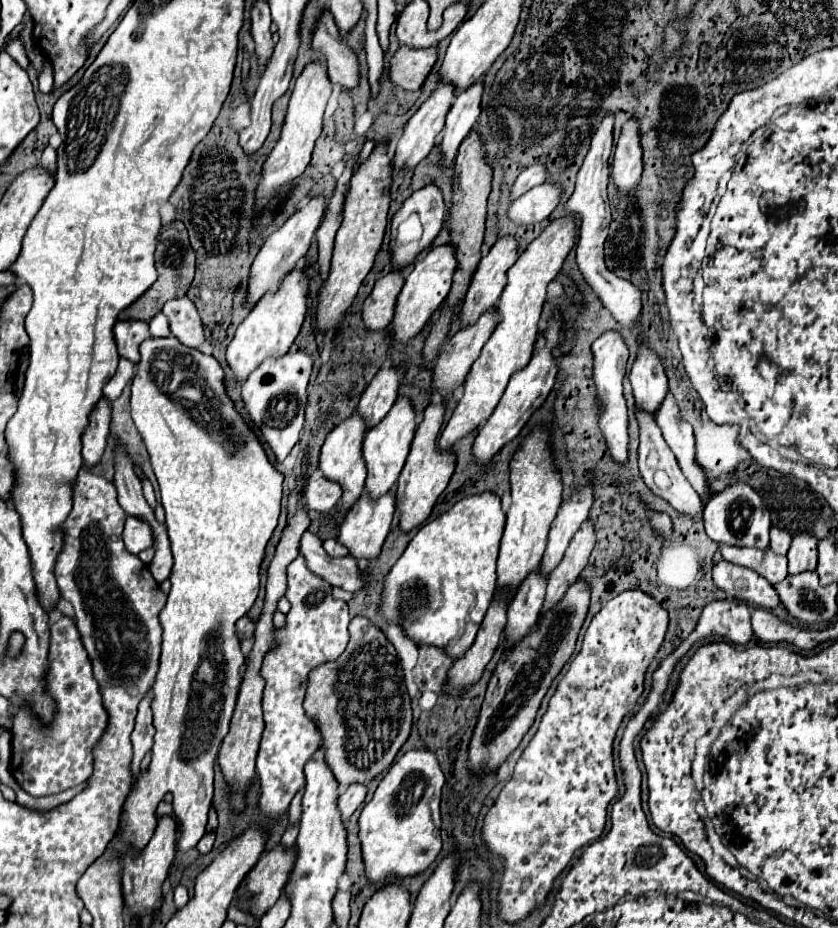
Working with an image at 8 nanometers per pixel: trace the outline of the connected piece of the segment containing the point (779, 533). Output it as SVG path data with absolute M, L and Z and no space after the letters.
M771 527L771 549L777 553L777 555L787 555L789 551L789 545L791 545L791 535L787 531L783 531L781 527Z

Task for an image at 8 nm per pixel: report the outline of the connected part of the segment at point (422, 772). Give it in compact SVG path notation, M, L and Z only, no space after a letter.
M429 749L407 751L391 765L359 817L359 839L369 881L385 883L391 875L417 875L435 861L441 851L439 801L443 783L445 775Z

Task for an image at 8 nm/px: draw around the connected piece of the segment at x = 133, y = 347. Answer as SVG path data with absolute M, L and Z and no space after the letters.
M119 321L115 325L115 341L119 355L131 363L139 363L139 343L149 337L149 327L143 321Z

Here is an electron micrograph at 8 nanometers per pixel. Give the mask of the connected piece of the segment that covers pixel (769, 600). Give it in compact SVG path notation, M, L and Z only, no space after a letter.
M721 561L713 567L713 581L731 599L743 601L751 607L785 611L771 583L767 583L767 579L763 579L761 575L757 575L747 567Z

